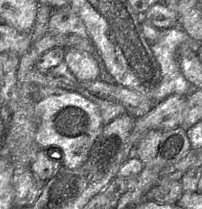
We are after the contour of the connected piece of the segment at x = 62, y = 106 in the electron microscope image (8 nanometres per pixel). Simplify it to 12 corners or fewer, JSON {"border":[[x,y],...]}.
{"border":[[39,87],[35,140],[81,166],[104,125],[78,92]]}

